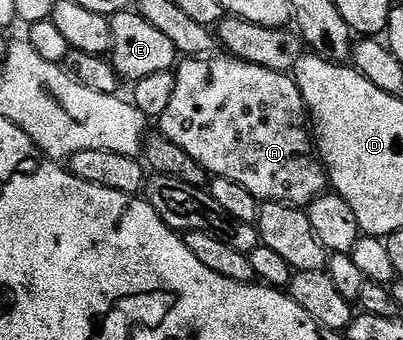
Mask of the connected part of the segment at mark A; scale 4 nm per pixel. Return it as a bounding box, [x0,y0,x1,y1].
[160,53,328,208]

